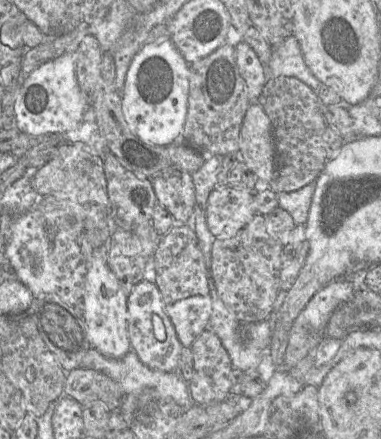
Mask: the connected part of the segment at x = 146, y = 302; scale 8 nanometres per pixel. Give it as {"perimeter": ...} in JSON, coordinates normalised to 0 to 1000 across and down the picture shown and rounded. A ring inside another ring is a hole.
{"perimeter":[[[375,636],[336,670],[333,754],[344,795],[383,834],[430,847],[465,845],[478,786],[399,636]]]}

